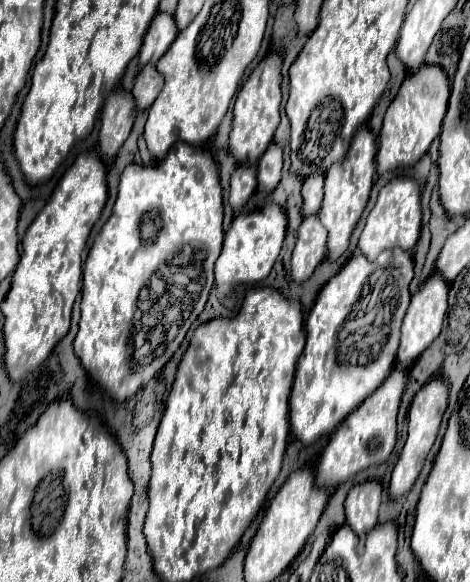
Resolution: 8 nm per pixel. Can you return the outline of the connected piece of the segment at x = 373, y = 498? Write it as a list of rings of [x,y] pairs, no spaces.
[[[366,481],[354,485],[346,497],[346,525],[356,531],[356,535],[366,535],[372,531],[378,519],[378,509],[382,503],[382,485],[376,481]]]

